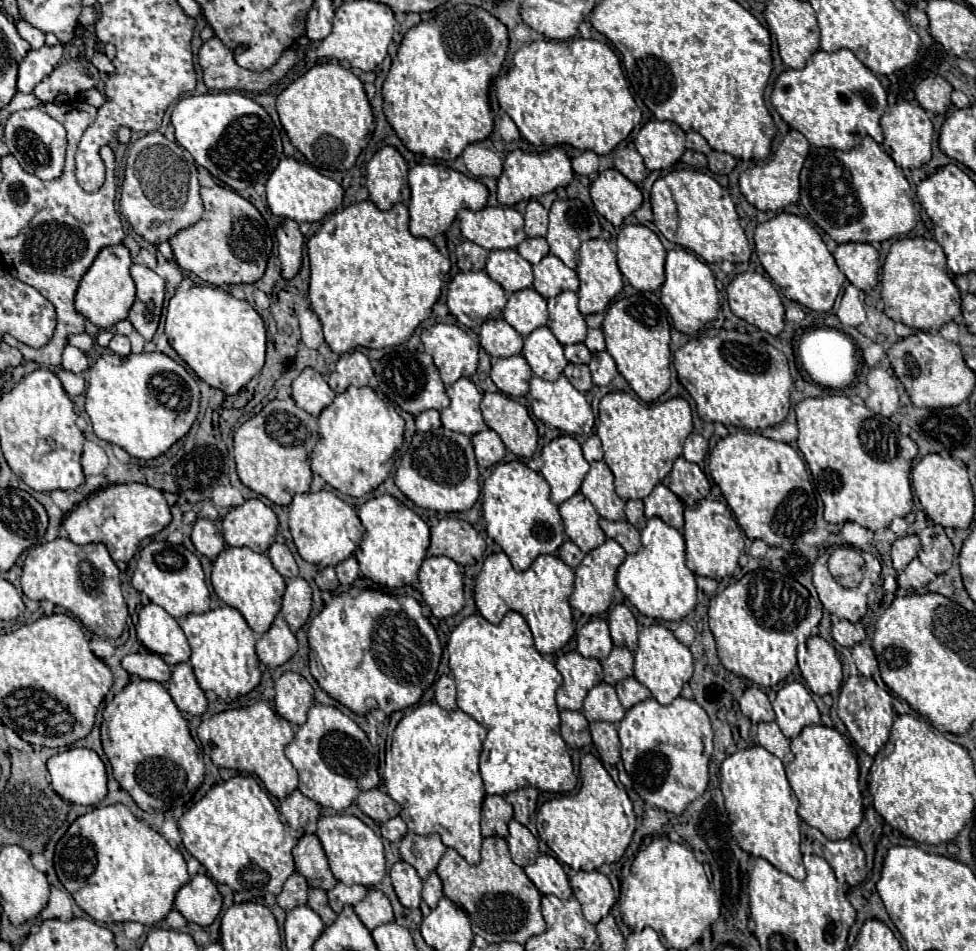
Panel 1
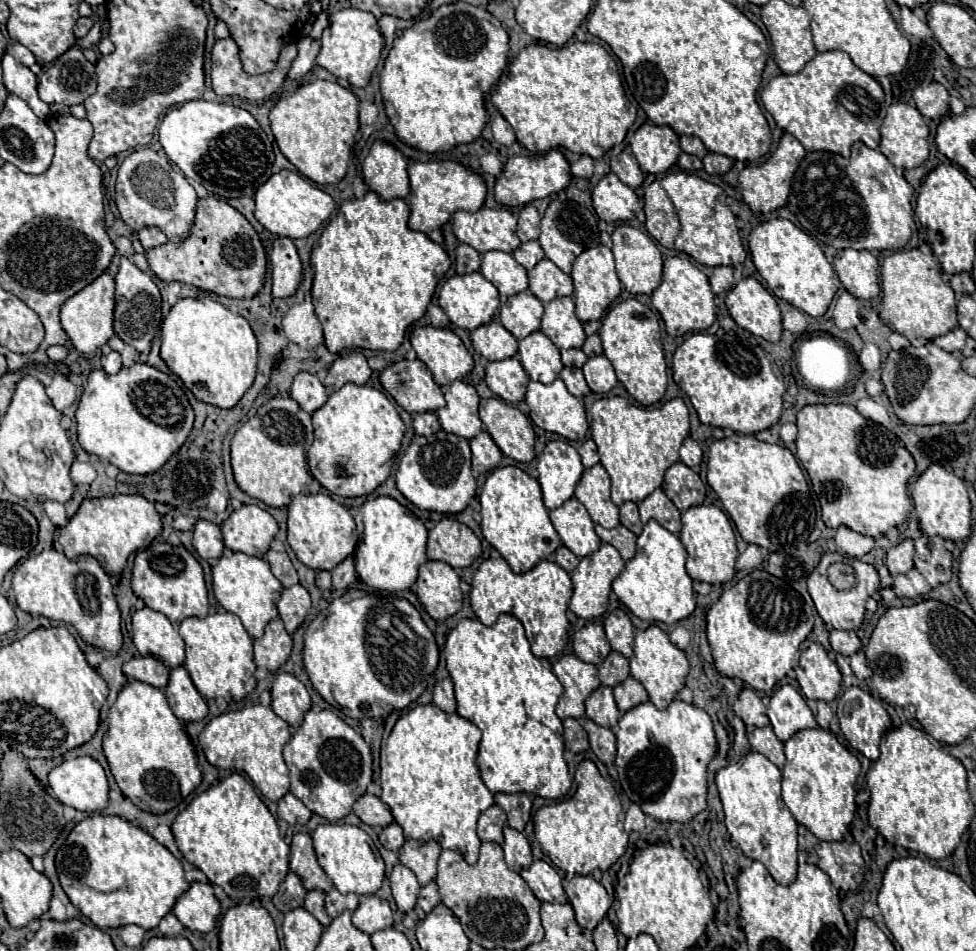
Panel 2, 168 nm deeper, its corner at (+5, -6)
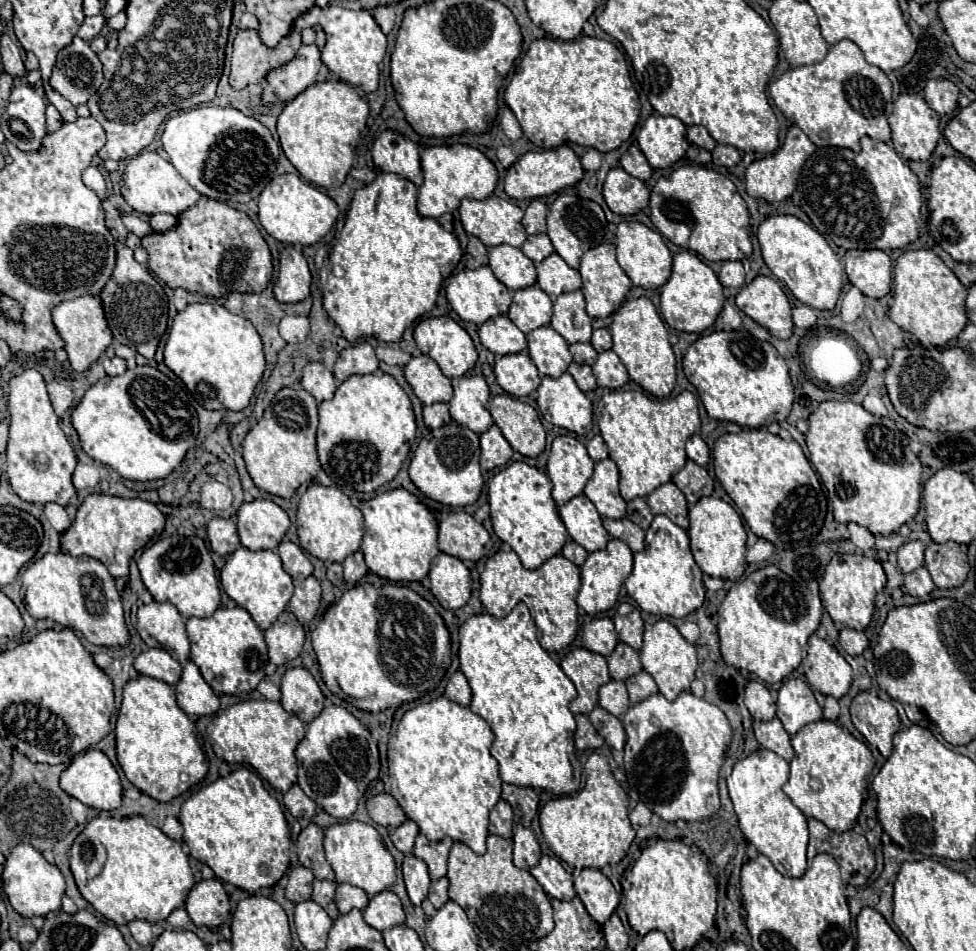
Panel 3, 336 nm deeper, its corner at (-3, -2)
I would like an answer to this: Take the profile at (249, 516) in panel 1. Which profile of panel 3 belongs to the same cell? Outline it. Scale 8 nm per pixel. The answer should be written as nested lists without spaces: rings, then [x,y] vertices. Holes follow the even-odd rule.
[[[269,499],[243,503],[237,513],[241,545],[251,551],[275,551],[289,525],[289,515]]]

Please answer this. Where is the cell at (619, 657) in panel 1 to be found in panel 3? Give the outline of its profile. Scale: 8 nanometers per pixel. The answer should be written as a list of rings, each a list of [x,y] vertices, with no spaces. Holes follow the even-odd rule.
[[[619,643],[615,647],[615,651],[607,657],[607,663],[609,663],[611,679],[617,679],[617,681],[623,681],[643,669],[639,653],[625,643]]]

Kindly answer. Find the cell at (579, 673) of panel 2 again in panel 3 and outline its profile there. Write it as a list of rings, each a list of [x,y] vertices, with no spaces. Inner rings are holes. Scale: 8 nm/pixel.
[[[579,647],[565,655],[565,659],[561,661],[561,667],[563,667],[565,675],[577,687],[577,697],[571,701],[569,709],[575,715],[589,713],[597,705],[599,687],[611,681],[605,657]]]

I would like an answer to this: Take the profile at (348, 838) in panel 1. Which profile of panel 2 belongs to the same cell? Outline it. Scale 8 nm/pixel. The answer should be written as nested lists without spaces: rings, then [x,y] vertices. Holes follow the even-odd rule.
[[[323,823],[311,833],[311,837],[319,865],[341,893],[373,895],[381,887],[385,877],[385,863],[377,853],[371,837],[363,829],[347,823]]]

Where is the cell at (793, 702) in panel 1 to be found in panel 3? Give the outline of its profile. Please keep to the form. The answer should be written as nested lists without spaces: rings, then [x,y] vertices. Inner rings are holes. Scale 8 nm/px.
[[[789,679],[779,689],[776,716],[781,719],[785,731],[795,735],[803,725],[823,719],[823,711],[805,681]]]

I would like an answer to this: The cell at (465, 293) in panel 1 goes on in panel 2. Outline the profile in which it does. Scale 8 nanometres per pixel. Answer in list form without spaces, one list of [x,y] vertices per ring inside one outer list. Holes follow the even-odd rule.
[[[481,273],[455,275],[455,277],[447,279],[445,285],[441,287],[439,305],[447,313],[447,317],[451,319],[451,323],[455,327],[473,331],[479,325],[485,325],[485,323],[491,323],[491,321],[497,319],[497,313],[499,313],[499,293],[493,287],[493,283],[489,283]]]

